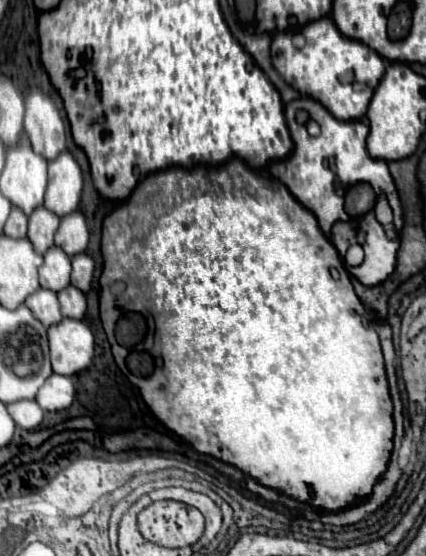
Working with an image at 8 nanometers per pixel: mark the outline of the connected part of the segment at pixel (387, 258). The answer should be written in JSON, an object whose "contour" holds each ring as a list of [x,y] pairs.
{"contour":[[[369,214],[369,238],[363,244],[365,260],[357,268],[349,268],[349,272],[365,286],[375,286],[383,282],[393,270],[399,250],[399,240],[391,240],[385,234],[385,228],[377,222],[375,214]]]}

